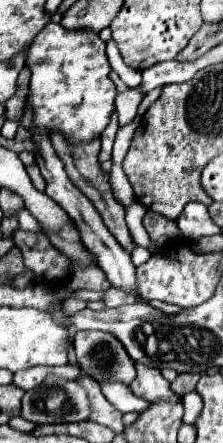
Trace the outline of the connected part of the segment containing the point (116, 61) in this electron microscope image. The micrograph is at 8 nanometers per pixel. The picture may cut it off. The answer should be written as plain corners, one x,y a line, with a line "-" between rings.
113,39
107,41
107,57
109,57
111,69
121,77
123,83
127,83
127,87
137,87
141,83
141,71
135,71
123,63
119,49
117,49
117,43

